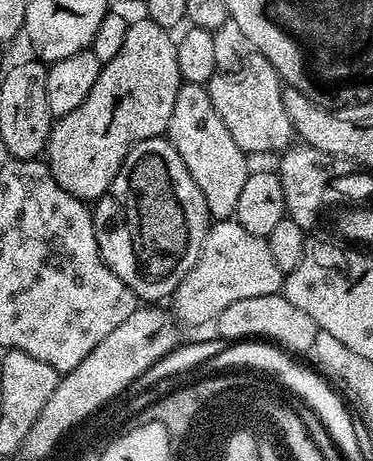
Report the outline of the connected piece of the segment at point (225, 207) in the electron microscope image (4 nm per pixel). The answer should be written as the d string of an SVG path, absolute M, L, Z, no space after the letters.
M182 83L176 94L176 106L172 106L172 118L168 122L165 135L176 150L176 154L180 154L184 166L188 166L188 174L192 174L192 182L200 186L200 194L204 194L204 202L211 217L214 220L231 219L244 182L251 174L252 165L246 161L249 160L247 153L243 152L240 146L236 146L232 134L228 134L228 126L224 126L220 114L216 114L216 106L212 106L212 98L207 94L203 85Z

